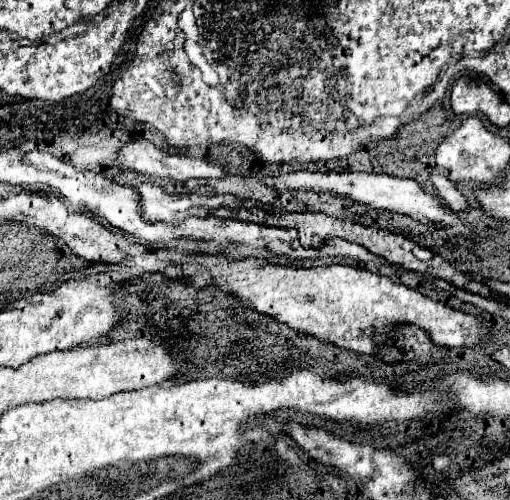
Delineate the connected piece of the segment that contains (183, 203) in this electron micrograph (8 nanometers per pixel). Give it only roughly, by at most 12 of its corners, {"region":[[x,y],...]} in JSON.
{"region":[[143,183],[143,217],[181,223],[209,209],[257,207],[233,195],[169,195]]}

